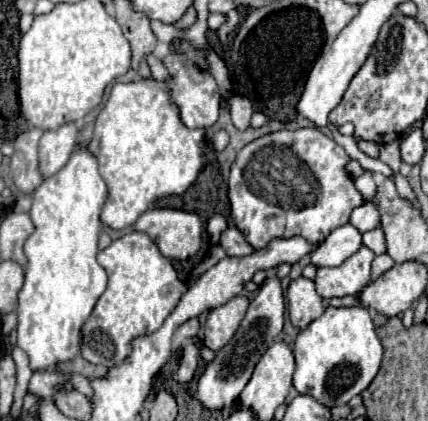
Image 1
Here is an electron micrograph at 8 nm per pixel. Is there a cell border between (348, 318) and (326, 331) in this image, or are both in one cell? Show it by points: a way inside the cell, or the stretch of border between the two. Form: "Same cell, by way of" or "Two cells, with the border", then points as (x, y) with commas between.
Same cell, by way of (336, 321)

